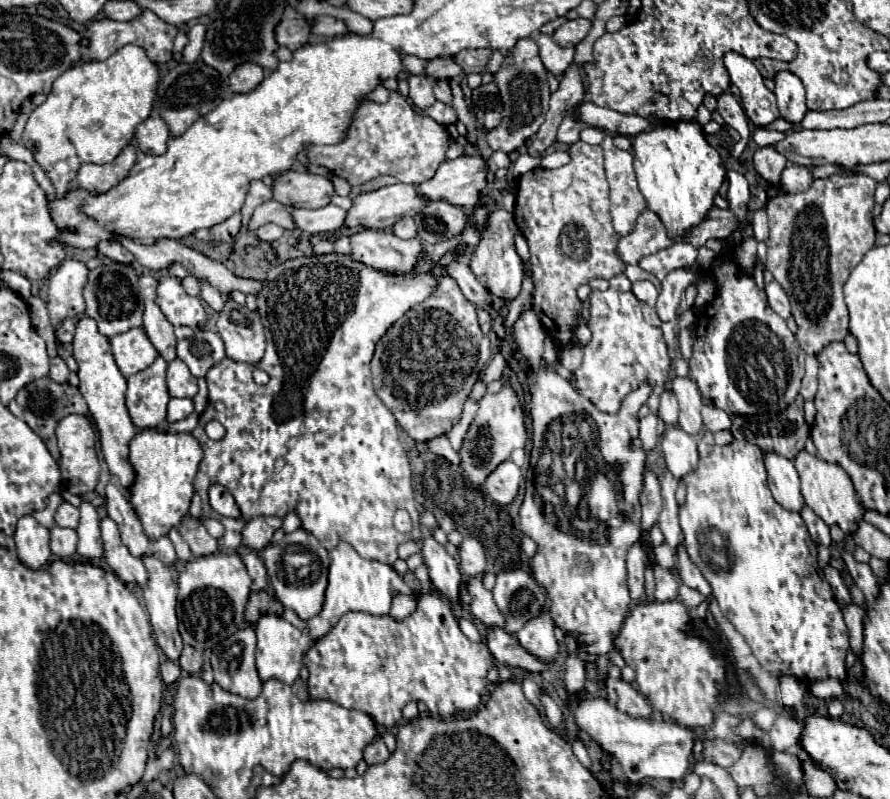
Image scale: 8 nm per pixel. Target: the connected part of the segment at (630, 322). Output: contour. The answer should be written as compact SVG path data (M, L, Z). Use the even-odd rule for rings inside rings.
M615 289L593 291L591 297L589 329L593 339L583 347L583 363L573 373L575 389L585 395L597 409L617 413L623 397L643 383L665 385L671 377L671 357L659 327L645 323L641 315L641 301L633 293Z

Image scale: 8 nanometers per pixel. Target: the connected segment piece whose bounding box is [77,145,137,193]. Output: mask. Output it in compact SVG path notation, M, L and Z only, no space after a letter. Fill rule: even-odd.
M127 145L113 163L107 165L81 165L79 173L77 173L77 183L93 193L101 193L101 191L109 191L111 187L115 187L117 183L121 183L131 167L135 165L137 159L137 149L133 145Z

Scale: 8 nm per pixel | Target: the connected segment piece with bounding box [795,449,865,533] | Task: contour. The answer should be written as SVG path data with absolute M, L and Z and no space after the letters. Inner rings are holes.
M805 449L795 457L795 469L797 469L799 479L801 479L801 495L803 495L805 503L807 503L807 507L811 507L827 525L837 523L845 533L853 533L855 521L863 517L865 509L857 501L853 483L847 477L847 473L839 465L821 461L819 457L807 453Z

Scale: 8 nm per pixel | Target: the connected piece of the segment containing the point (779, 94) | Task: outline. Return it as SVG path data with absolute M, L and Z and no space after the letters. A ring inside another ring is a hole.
M777 71L773 81L775 81L773 93L777 97L781 117L791 123L799 123L803 119L803 115L807 113L805 87L803 87L801 79L789 71Z

